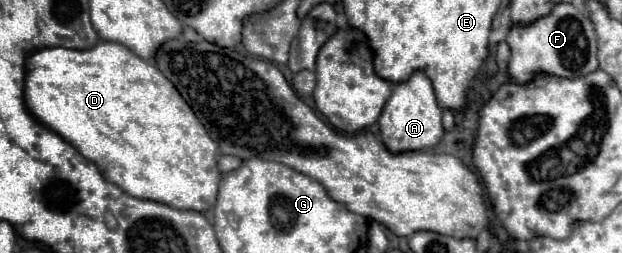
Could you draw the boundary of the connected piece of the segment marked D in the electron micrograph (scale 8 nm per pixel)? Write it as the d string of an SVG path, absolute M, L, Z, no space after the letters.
M98 43L92 49L86 51L76 51L76 49L64 49L64 47L52 47L52 49L42 49L36 51L28 61L26 61L26 87L24 87L24 97L26 97L26 105L30 109L30 113L44 123L46 127L50 127L54 133L58 133L60 137L64 137L70 145L74 145L86 159L94 161L100 171L104 173L104 177L110 183L116 183L122 191L126 191L132 197L138 199L150 199L150 201L158 201L158 203L166 203L174 209L184 209L184 211L198 211L204 213L208 209L212 209L212 205L216 203L216 189L220 183L220 169L218 169L218 155L220 149L216 145L216 141L212 141L212 137L208 137L208 131L204 129L204 125L200 125L200 119L192 113L190 105L180 97L178 89L160 73L160 69L156 69L156 65L140 59L136 53L132 53L128 47L120 45L120 43Z

